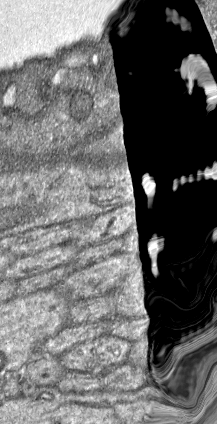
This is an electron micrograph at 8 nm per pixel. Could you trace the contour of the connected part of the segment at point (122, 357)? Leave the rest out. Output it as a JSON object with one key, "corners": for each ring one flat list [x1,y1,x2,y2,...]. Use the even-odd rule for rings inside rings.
{"corners":[[111,335,85,341,59,357,66,371,81,371,103,375,127,362,133,343]]}

